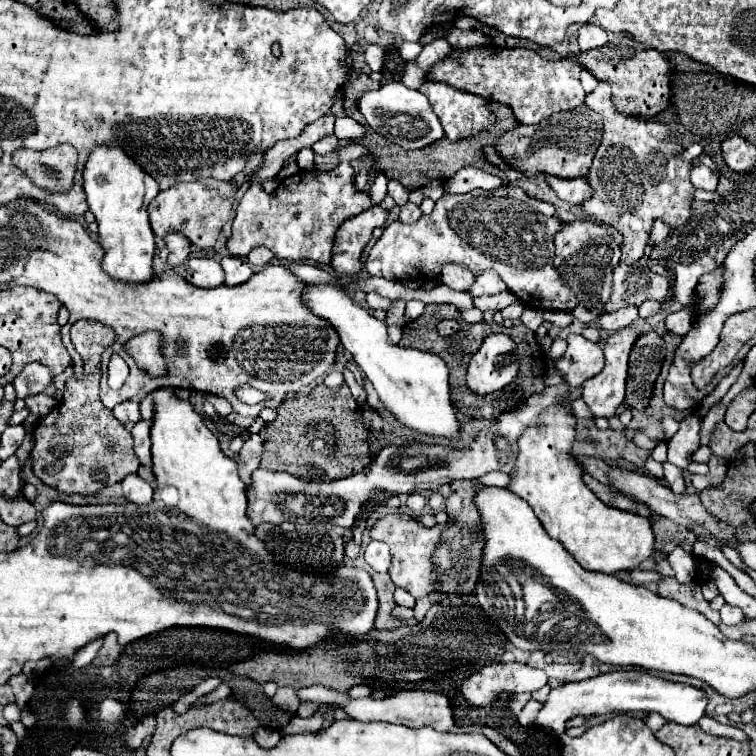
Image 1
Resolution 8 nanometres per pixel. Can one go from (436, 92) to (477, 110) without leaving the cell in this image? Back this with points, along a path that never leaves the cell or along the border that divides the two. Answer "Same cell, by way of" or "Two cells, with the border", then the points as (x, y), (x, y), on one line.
Same cell, by way of (451, 109)

